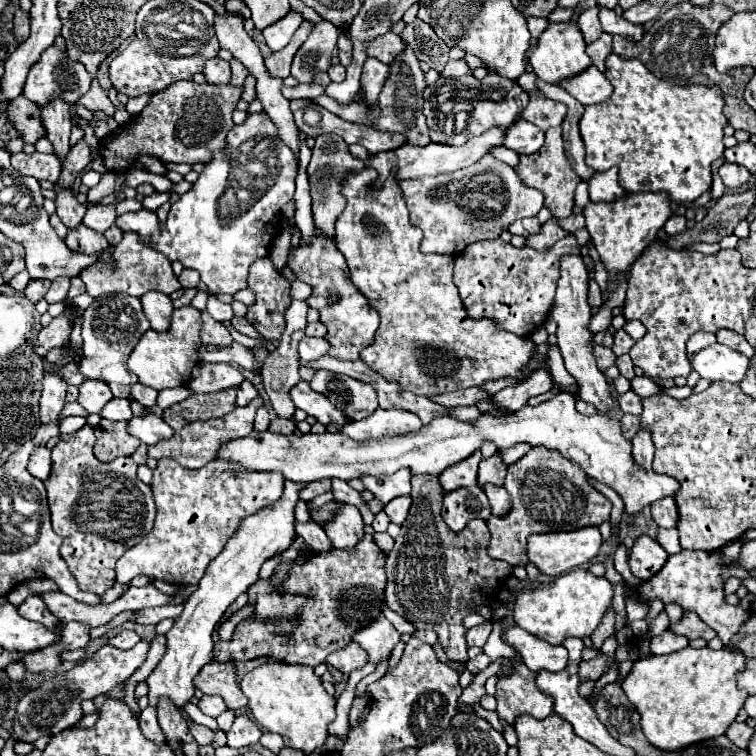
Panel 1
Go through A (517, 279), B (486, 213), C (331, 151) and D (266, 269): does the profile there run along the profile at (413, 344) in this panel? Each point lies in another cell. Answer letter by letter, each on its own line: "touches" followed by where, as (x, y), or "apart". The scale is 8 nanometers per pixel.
A: touches (480, 318)
B: touches (418, 227)
C: touches (345, 199)
D: apart

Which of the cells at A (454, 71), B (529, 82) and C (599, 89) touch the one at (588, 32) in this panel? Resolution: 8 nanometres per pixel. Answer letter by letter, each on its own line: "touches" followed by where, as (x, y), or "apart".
A: apart
B: apart
C: apart

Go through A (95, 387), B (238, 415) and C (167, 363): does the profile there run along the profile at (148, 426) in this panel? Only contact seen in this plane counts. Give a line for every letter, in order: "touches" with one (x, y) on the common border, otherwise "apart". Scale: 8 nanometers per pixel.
A: apart
B: touches (163, 439)
C: apart

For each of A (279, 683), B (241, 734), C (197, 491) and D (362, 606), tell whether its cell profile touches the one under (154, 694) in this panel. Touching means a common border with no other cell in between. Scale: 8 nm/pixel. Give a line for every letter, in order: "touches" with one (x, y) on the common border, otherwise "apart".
A: apart
B: apart
C: touches (239, 528)
D: touches (251, 585)

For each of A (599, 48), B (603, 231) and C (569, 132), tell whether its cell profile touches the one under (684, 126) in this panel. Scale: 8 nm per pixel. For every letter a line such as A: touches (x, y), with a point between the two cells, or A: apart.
A: touches (605, 61)
B: touches (652, 192)
C: touches (583, 142)

